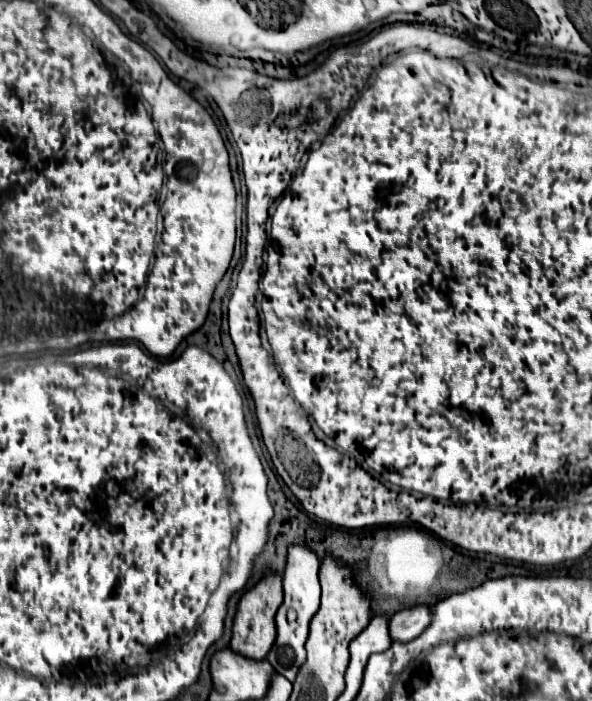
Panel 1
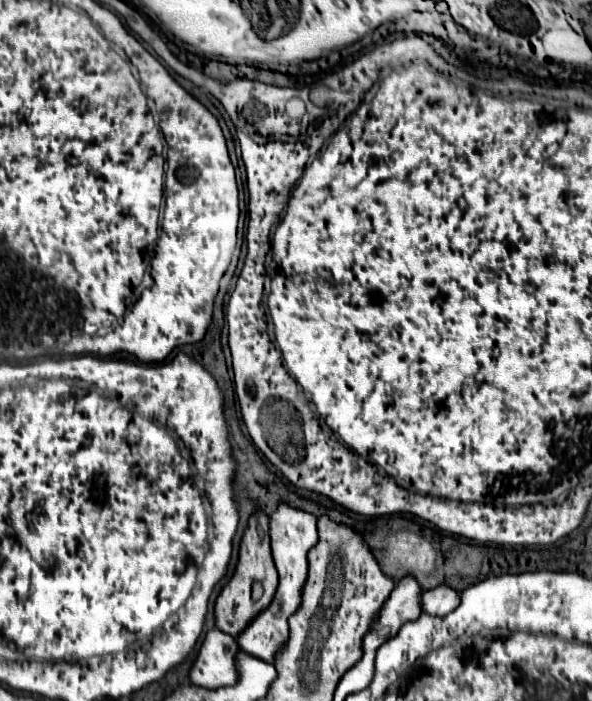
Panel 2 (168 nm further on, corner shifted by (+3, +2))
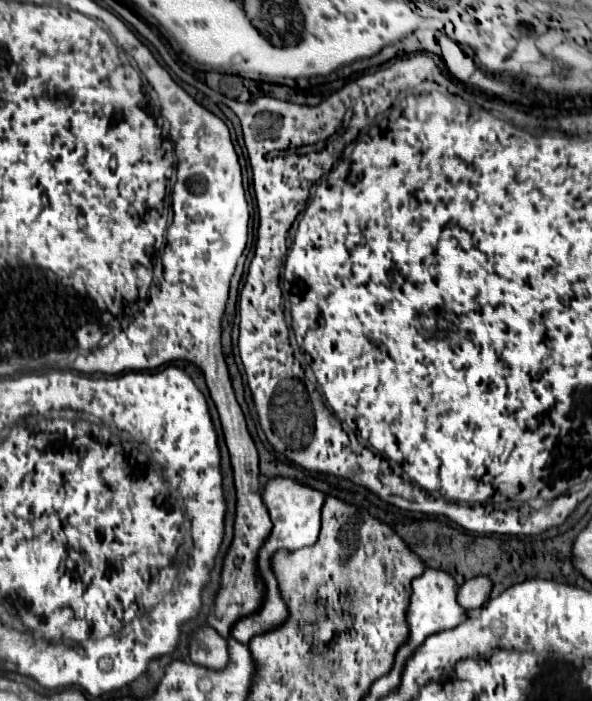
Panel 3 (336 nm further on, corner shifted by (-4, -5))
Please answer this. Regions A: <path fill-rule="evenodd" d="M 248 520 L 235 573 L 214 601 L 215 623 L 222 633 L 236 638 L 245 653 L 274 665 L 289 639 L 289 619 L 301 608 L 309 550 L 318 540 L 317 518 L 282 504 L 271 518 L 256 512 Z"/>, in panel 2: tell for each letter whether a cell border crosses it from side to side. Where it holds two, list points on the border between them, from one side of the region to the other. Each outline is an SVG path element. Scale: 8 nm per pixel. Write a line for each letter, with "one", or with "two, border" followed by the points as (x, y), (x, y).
A: two, border (269, 518), (270, 552), (276, 568), (278, 583), (271, 602), (235, 637)

